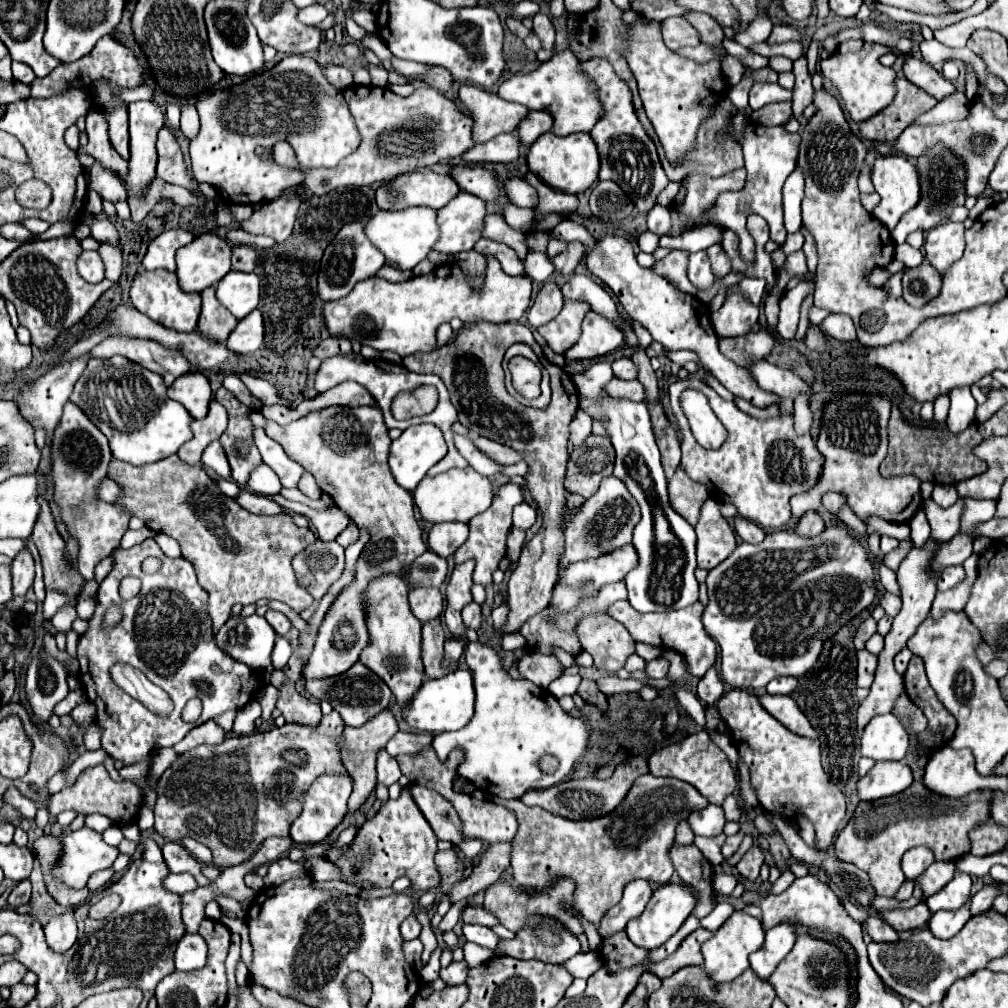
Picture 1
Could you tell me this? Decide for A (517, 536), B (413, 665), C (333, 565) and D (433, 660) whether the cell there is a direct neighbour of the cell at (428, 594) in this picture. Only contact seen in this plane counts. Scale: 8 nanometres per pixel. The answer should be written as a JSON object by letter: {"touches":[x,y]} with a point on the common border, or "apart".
{"A":"apart","B":{"touches":[411,608]},"C":"apart","D":{"touches":[430,619]}}

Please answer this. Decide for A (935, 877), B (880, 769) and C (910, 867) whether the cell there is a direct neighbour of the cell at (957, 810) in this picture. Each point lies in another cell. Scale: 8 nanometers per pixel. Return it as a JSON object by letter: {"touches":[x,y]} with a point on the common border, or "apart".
{"A":{"touches":[945,860]},"B":{"touches":[887,796]},"C":{"touches":[910,849]}}

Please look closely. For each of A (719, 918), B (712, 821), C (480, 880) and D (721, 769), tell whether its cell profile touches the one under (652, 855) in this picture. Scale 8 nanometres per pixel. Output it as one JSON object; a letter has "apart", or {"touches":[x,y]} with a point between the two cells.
{"A":"apart","B":{"touches":[697,810]},"C":{"touches":[509,855]},"D":{"touches":[683,781]}}

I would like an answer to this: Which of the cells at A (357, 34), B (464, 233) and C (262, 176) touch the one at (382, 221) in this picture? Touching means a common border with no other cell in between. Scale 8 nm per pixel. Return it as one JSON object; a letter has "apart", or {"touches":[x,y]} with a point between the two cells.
{"A":"apart","B":{"touches":[438,229]},"C":"apart"}

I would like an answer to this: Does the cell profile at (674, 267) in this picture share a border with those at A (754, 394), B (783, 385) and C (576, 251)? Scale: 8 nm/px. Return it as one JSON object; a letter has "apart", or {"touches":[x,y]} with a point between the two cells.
{"A":{"touches":[671,283]},"B":"apart","C":"apart"}

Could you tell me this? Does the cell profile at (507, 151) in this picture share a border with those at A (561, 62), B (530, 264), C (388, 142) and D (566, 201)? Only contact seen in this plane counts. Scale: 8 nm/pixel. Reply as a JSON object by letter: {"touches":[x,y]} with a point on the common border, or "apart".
{"A":"apart","B":"apart","C":{"touches":[467,150]},"D":"apart"}

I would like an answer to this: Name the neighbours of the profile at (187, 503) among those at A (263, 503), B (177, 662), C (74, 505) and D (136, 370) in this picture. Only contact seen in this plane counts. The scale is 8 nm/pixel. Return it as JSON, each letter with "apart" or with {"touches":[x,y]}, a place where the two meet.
{"A":{"touches":[254,513]},"B":{"touches":[204,590]},"C":{"touches":[124,509]},"D":{"touches":[144,463]}}

